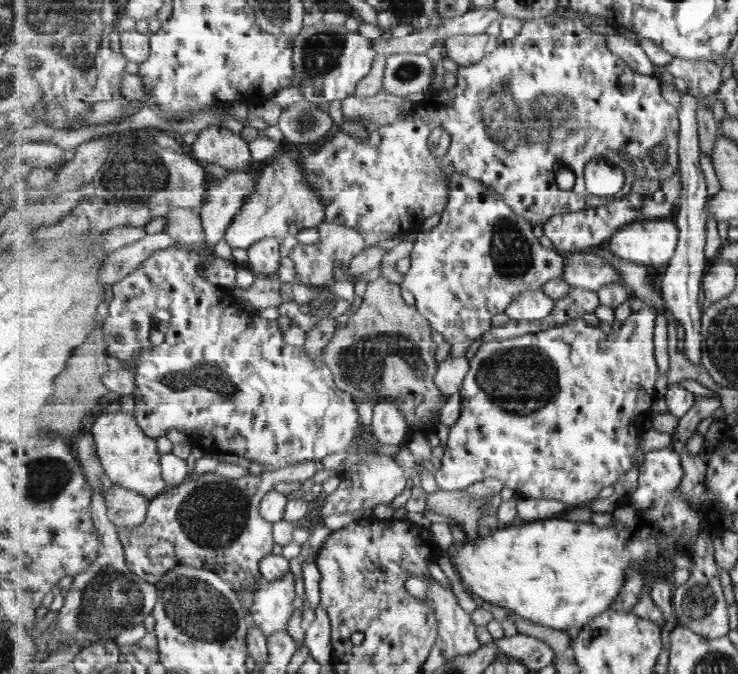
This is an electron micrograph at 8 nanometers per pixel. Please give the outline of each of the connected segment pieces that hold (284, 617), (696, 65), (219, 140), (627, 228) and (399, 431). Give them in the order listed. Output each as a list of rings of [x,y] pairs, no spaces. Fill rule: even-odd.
[[[289,572],[284,578],[261,584],[255,605],[249,612],[267,638],[273,633],[287,631],[289,620],[293,618],[295,600],[295,574]]]
[[[675,57],[665,68],[673,77],[683,79],[689,94],[697,100],[717,94],[721,88],[721,65],[718,62]]]
[[[210,127],[199,132],[189,147],[189,153],[199,162],[210,162],[228,170],[247,170],[254,160],[250,143],[240,134],[222,127]]]
[[[674,218],[639,220],[622,226],[607,240],[606,246],[611,252],[615,252],[618,258],[637,262],[639,265],[665,265],[675,256],[679,246],[679,235],[681,230]]]
[[[391,400],[374,404],[373,433],[383,444],[405,443],[411,433],[406,414]]]

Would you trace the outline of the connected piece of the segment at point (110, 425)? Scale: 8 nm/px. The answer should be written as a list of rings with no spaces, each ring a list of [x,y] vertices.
[[[102,412],[95,417],[90,430],[95,438],[99,460],[113,484],[134,490],[149,499],[154,499],[167,490],[167,482],[163,478],[162,455],[159,454],[157,442],[139,426],[135,415]]]

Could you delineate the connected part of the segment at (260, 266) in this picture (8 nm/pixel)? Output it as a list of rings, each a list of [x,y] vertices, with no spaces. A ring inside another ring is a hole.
[[[275,236],[261,238],[247,248],[248,268],[255,276],[274,276],[281,266],[281,239]]]

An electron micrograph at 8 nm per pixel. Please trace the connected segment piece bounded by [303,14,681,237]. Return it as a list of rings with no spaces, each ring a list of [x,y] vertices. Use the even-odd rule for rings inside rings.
[[[553,14],[550,17],[525,20],[521,34],[519,34],[517,38],[506,41],[498,51],[493,52],[490,57],[487,56],[482,62],[472,66],[461,67],[456,75],[457,84],[453,90],[442,89],[440,91],[430,91],[422,101],[413,106],[413,109],[407,114],[407,118],[399,117],[394,124],[380,126],[371,120],[364,120],[364,118],[357,119],[356,122],[363,125],[369,135],[367,140],[361,140],[361,138],[353,136],[351,132],[343,130],[334,133],[317,153],[305,152],[305,157],[303,157],[303,174],[307,174],[306,182],[308,186],[318,191],[319,195],[322,195],[322,204],[326,207],[326,222],[342,224],[357,229],[363,234],[383,233],[390,234],[390,236],[399,234],[401,237],[404,237],[410,232],[420,233],[423,224],[425,224],[425,218],[429,218],[429,216],[433,216],[433,214],[442,214],[443,210],[445,210],[449,197],[449,179],[455,176],[455,174],[465,173],[477,179],[488,188],[495,190],[504,199],[505,203],[509,203],[515,208],[517,214],[521,214],[523,218],[527,218],[527,222],[531,222],[531,226],[541,226],[544,225],[549,218],[557,214],[581,212],[587,209],[601,207],[604,202],[607,202],[607,198],[597,197],[586,190],[585,166],[587,166],[587,162],[591,162],[593,158],[597,160],[597,156],[603,156],[603,158],[607,160],[607,163],[625,169],[625,175],[627,175],[625,187],[622,192],[617,192],[617,194],[613,196],[614,201],[628,196],[631,190],[633,190],[633,184],[635,184],[637,180],[643,180],[643,178],[667,180],[667,178],[675,174],[677,168],[679,170],[680,112],[661,96],[661,80],[655,78],[653,75],[643,75],[635,71],[633,67],[625,63],[618,55],[615,55],[614,51],[610,50],[606,35],[595,34],[581,18],[565,19],[562,16]],[[435,128],[444,129],[449,133],[451,141],[446,155],[433,156],[431,150],[427,149],[427,138],[433,134]],[[659,144],[665,144],[665,146],[667,146],[667,163],[665,163],[663,167],[659,167],[659,165],[655,163],[655,157],[653,157],[653,151],[651,151],[655,146],[659,146]],[[563,168],[565,168],[565,170],[571,170],[576,178],[575,186],[569,192],[559,190],[559,188],[557,188],[557,182],[555,182],[557,170],[563,170]]]

